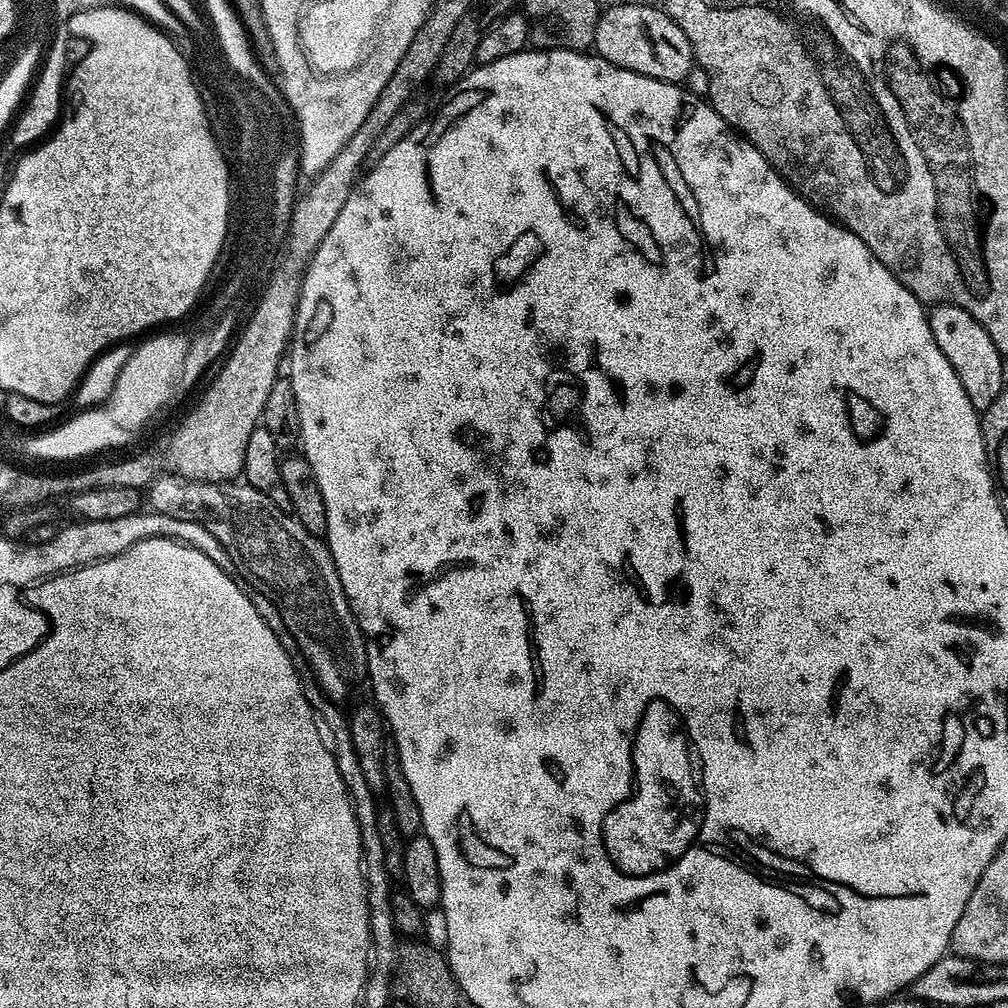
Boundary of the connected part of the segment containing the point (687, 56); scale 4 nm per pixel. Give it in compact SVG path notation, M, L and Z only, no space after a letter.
M614 5L600 13L596 27L595 55L609 60L614 66L661 80L680 84L694 72L692 47L682 30L659 7L650 5Z

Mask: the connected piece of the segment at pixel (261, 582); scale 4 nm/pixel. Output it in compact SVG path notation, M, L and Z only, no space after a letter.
M160 474L146 489L146 508L149 512L166 514L179 520L196 520L207 524L210 534L222 542L226 554L232 560L232 568L240 571L240 580L250 582L263 590L284 623L284 631L290 633L296 643L296 652L304 655L308 668L312 671L311 679L320 685L321 692L329 700L343 701L348 687L362 681L368 674L368 659L364 635L348 605L338 570L332 561L327 543L321 537L310 534L295 516L283 512L266 494L254 490L247 482L229 482L211 484L206 481L184 480L173 474Z

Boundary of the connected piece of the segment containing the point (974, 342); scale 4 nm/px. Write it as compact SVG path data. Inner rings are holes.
M937 304L927 313L930 334L934 342L938 342L938 350L946 354L946 362L954 366L954 374L958 374L958 382L962 382L962 390L966 390L966 398L979 413L985 412L998 398L998 394L1006 386L1004 380L1005 357L990 342L990 334L982 330L982 326L966 310L949 304Z

